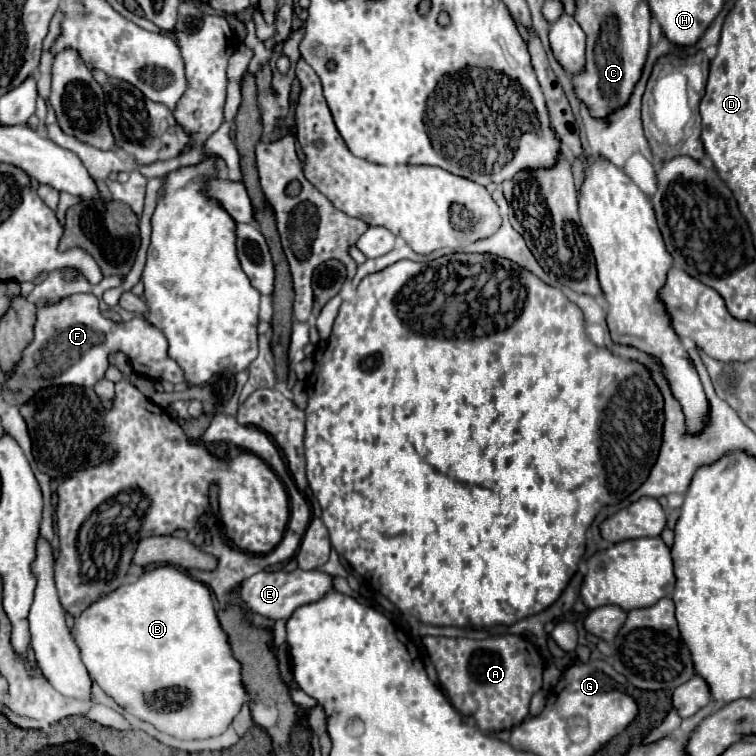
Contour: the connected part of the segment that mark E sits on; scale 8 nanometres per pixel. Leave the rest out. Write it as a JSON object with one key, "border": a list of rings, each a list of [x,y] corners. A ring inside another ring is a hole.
{"border":[[[293,570],[293,572],[259,572],[253,574],[251,578],[247,578],[247,582],[243,582],[243,586],[239,586],[239,598],[243,600],[243,604],[259,616],[265,616],[269,620],[287,620],[295,608],[315,602],[319,600],[323,594],[327,594],[329,590],[333,590],[331,586],[331,576],[325,572],[317,572],[317,570]]]}

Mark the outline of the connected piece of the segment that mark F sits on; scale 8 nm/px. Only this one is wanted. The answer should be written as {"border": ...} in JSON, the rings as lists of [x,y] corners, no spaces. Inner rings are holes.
{"border":[[[71,294],[53,304],[37,308],[35,336],[23,350],[21,360],[5,374],[3,398],[11,406],[25,406],[39,394],[39,390],[51,386],[93,386],[103,378],[109,362],[107,356],[123,352],[133,370],[139,376],[157,382],[183,382],[181,368],[167,356],[167,340],[161,330],[151,326],[145,318],[133,318],[129,322],[113,322],[101,316],[99,302],[93,294]]]}

